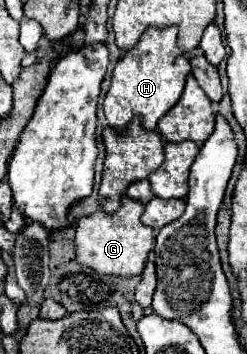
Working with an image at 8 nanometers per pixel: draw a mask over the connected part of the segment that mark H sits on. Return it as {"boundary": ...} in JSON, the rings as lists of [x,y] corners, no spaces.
{"boundary":[[[148,27],[138,45],[124,53],[114,67],[112,83],[104,99],[104,113],[108,125],[122,133],[134,117],[142,119],[146,131],[156,131],[158,119],[170,111],[182,95],[186,75],[190,73],[188,57],[176,47],[176,27]]]}

